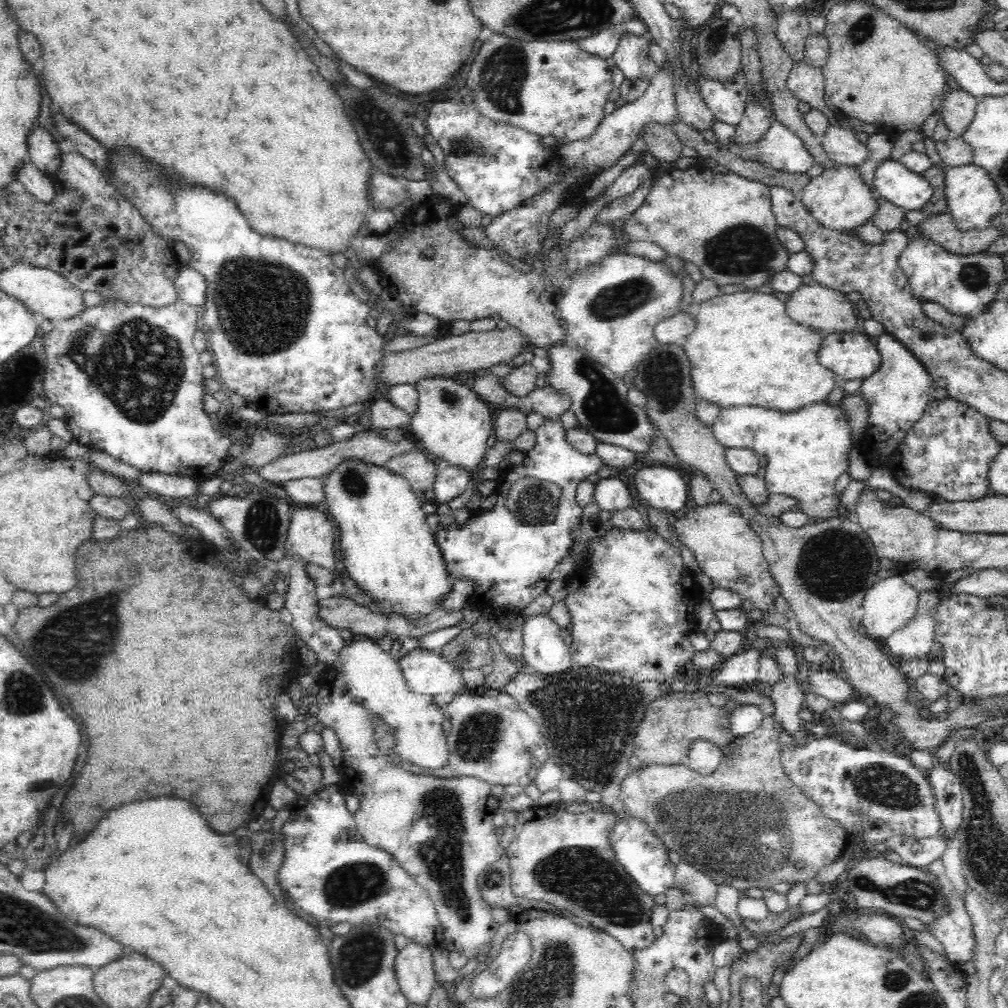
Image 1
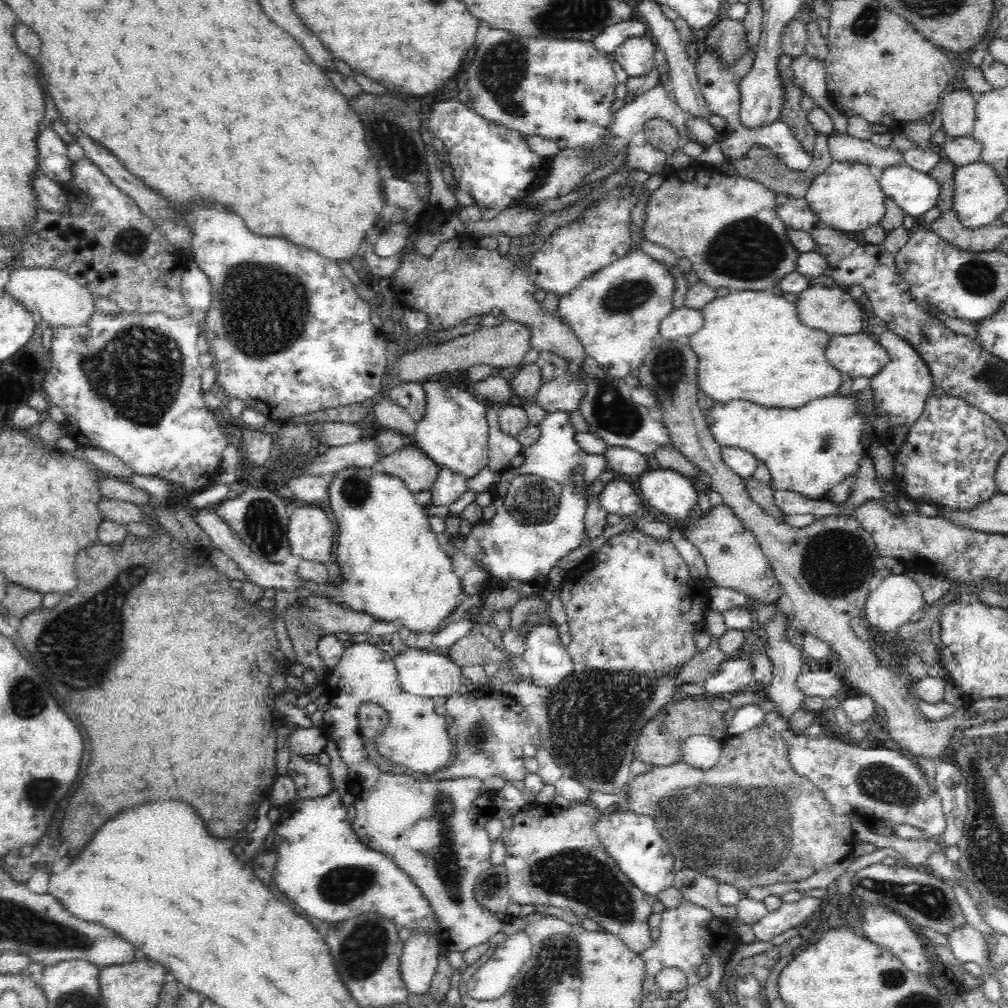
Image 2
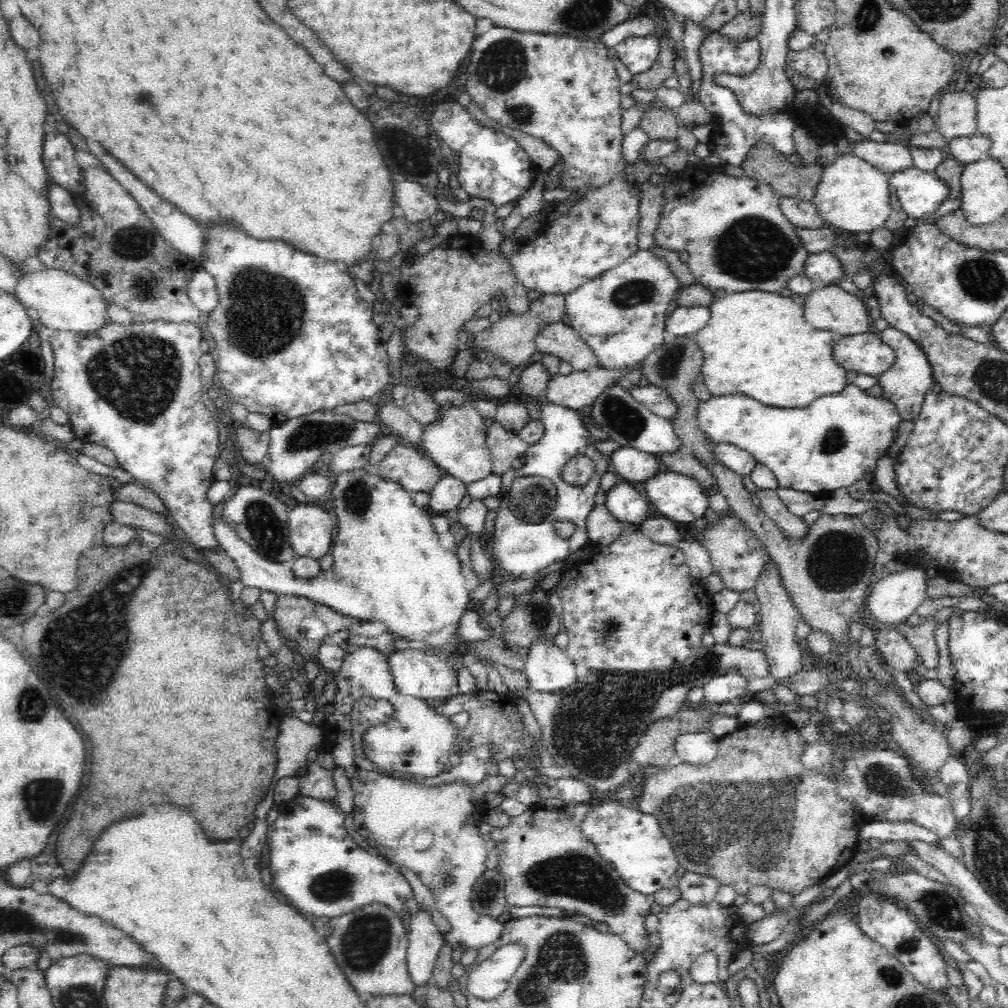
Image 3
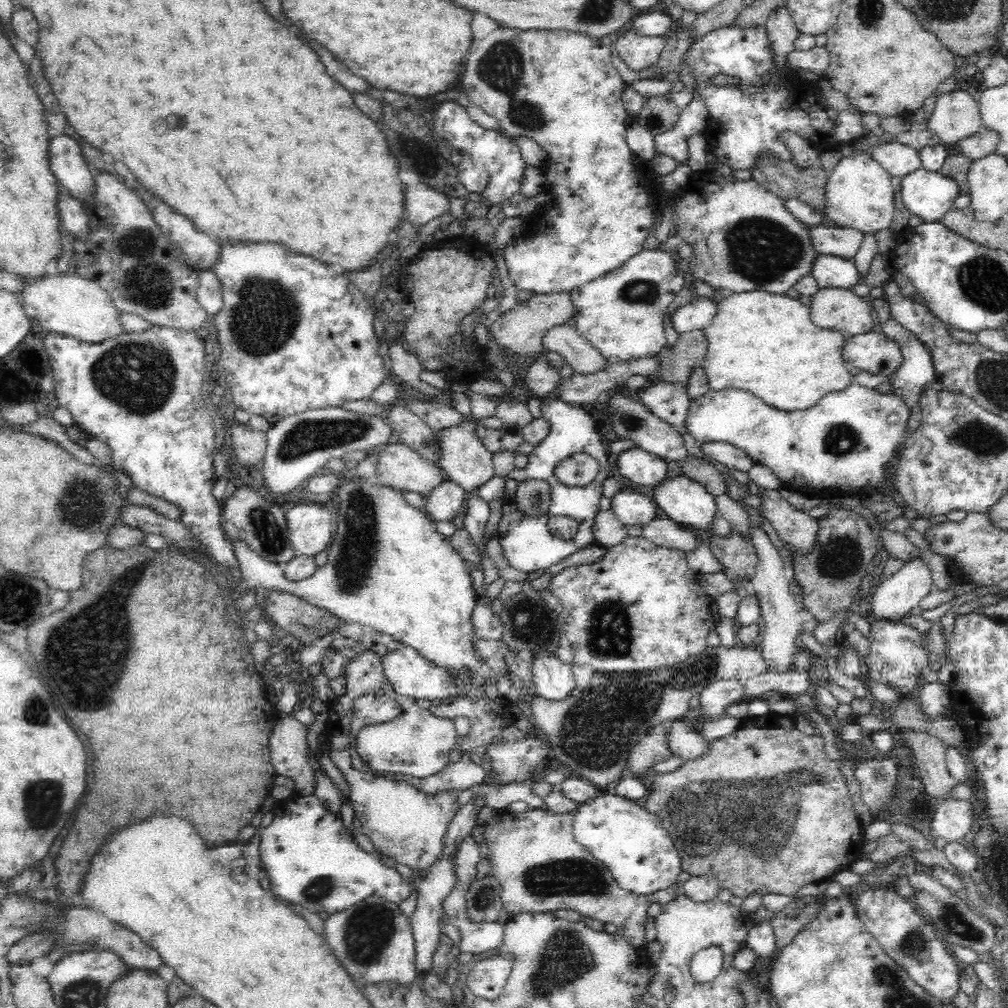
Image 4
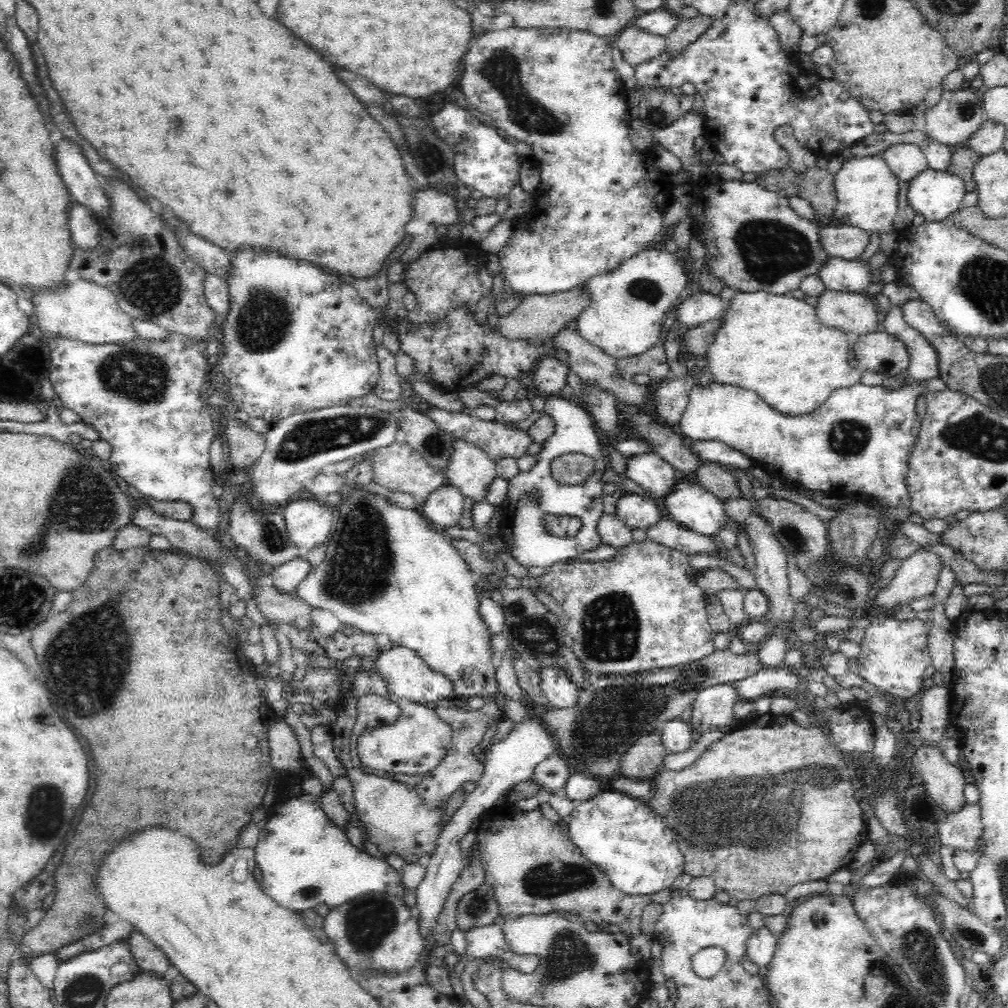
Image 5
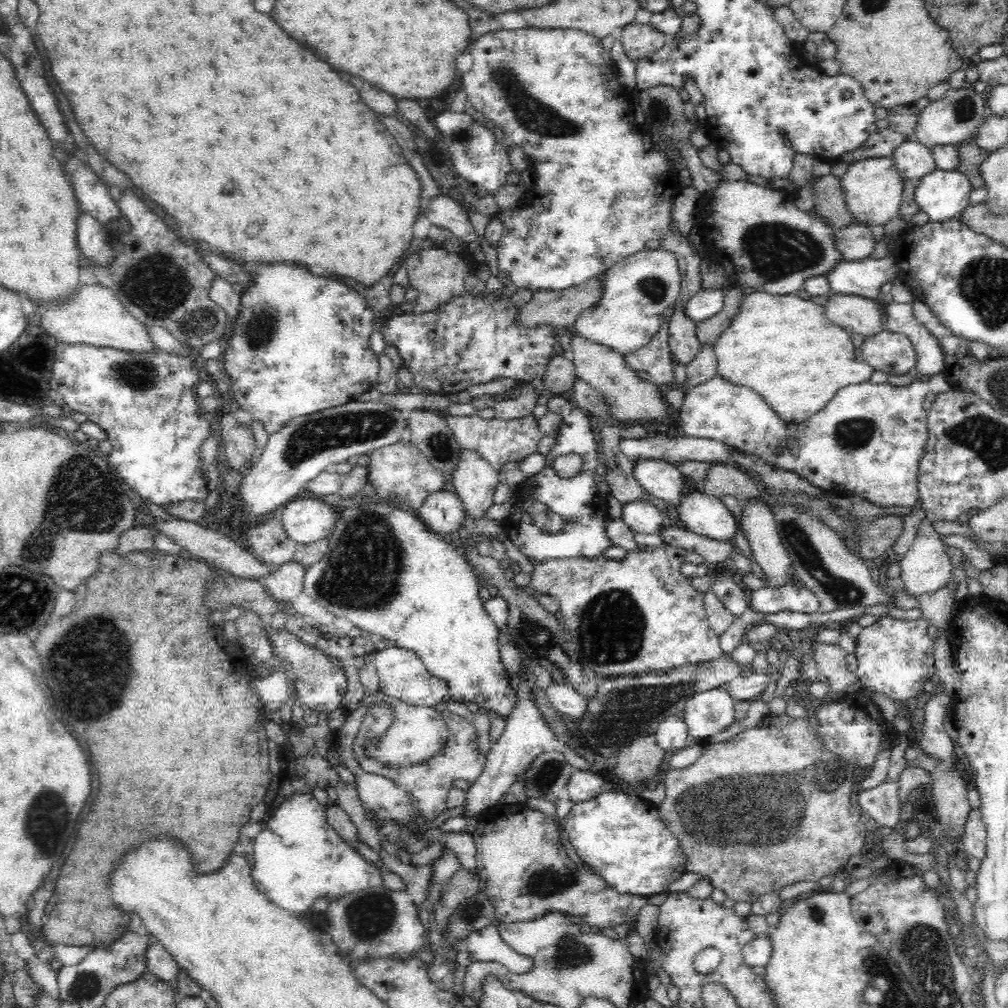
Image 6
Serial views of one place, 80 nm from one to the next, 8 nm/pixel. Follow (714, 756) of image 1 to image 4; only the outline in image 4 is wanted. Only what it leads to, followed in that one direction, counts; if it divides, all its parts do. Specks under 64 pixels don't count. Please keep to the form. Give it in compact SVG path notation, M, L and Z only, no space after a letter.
M683 719L667 723L665 735L665 741L671 754L685 761L696 757L700 758L708 746L700 732L691 730L689 726L686 726Z

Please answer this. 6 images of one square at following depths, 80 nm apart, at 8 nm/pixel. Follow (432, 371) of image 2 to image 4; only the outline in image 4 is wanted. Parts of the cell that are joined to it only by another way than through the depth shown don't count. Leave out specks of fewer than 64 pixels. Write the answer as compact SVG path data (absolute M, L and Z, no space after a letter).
M560 291L558 294L530 296L528 300L516 303L508 312L494 321L488 332L492 334L498 346L510 349L523 357L543 353L543 339L555 326L566 325L568 319L575 315L575 302L571 291Z

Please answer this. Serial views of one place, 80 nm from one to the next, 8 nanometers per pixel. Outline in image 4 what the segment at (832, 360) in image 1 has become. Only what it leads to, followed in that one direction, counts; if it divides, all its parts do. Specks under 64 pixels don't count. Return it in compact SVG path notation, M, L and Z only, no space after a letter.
M878 329L846 339L843 353L844 361L854 367L886 378L896 374L904 362L898 343Z

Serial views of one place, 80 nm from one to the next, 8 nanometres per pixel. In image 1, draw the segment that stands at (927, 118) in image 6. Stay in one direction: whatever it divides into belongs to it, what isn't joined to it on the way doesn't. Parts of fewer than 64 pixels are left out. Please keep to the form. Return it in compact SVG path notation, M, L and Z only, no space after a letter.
M957 89L947 93L941 102L940 120L950 134L961 136L968 130L974 116L978 99L968 91Z

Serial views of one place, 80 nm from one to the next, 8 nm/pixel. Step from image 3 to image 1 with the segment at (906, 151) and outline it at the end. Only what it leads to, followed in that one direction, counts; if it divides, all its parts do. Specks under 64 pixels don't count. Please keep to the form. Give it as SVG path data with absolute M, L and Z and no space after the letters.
M840 125L828 126L821 146L827 154L827 160L838 165L862 166L870 158L868 143L860 142L852 131Z

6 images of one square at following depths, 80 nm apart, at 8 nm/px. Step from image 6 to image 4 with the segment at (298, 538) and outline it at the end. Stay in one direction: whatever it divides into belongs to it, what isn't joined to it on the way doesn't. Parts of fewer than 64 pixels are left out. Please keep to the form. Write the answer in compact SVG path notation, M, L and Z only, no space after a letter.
M293 502L285 513L292 547L298 555L311 557L331 543L335 518L324 504Z

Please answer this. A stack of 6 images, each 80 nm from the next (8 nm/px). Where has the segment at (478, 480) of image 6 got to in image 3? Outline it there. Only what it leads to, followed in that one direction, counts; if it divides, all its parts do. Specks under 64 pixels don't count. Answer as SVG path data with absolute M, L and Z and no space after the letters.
M464 403L460 407L445 406L445 416L441 422L424 426L425 451L444 472L457 478L464 486L470 486L472 482L484 480L492 474L491 453L487 446L487 427L485 420L478 415L470 403Z

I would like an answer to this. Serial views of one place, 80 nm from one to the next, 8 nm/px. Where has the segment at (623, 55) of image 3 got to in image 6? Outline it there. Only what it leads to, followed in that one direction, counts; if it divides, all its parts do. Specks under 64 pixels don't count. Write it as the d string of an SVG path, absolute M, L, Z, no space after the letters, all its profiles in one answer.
M628 24L617 33L626 56L636 62L664 46L666 36L652 24Z

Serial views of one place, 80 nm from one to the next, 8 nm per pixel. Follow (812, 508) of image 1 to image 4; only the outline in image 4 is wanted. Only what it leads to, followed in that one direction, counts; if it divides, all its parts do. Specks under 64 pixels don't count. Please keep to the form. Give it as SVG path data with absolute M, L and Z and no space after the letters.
M854 382L851 386L848 386L848 389L828 393L825 398L822 398L822 400L818 402L817 406L814 406L809 410L790 413L776 410L775 407L764 403L758 396L747 392L747 390L740 390L735 387L729 387L724 390L714 390L711 388L710 392L706 392L704 396L691 400L684 424L686 431L689 433L687 439L691 445L708 442L724 442L730 444L731 446L744 451L744 453L755 463L762 464L762 466L768 466L768 468L770 468L770 470L772 470L779 478L781 486L805 490L807 492L813 492L814 494L819 494L823 490L828 490L829 494L840 492L846 493L846 495L850 497L862 497L863 493L869 494L875 492L890 495L892 490L895 494L898 494L899 490L898 485L896 484L896 476L898 476L900 456L902 456L907 441L909 440L908 436L910 436L910 434L908 434L908 419L910 418L910 415L911 408L909 408L909 405L899 395L892 394L891 392L882 394L882 392L878 392L876 388L867 388L866 386L861 386Z

